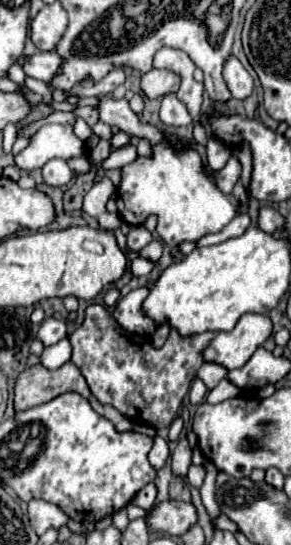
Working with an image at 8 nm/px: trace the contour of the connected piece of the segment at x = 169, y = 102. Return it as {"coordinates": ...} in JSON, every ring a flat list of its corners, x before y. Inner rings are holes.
{"coordinates":[[165,94,161,100,161,122,165,126,185,126,191,124,191,114,183,106,183,102,177,98,177,94]]}

